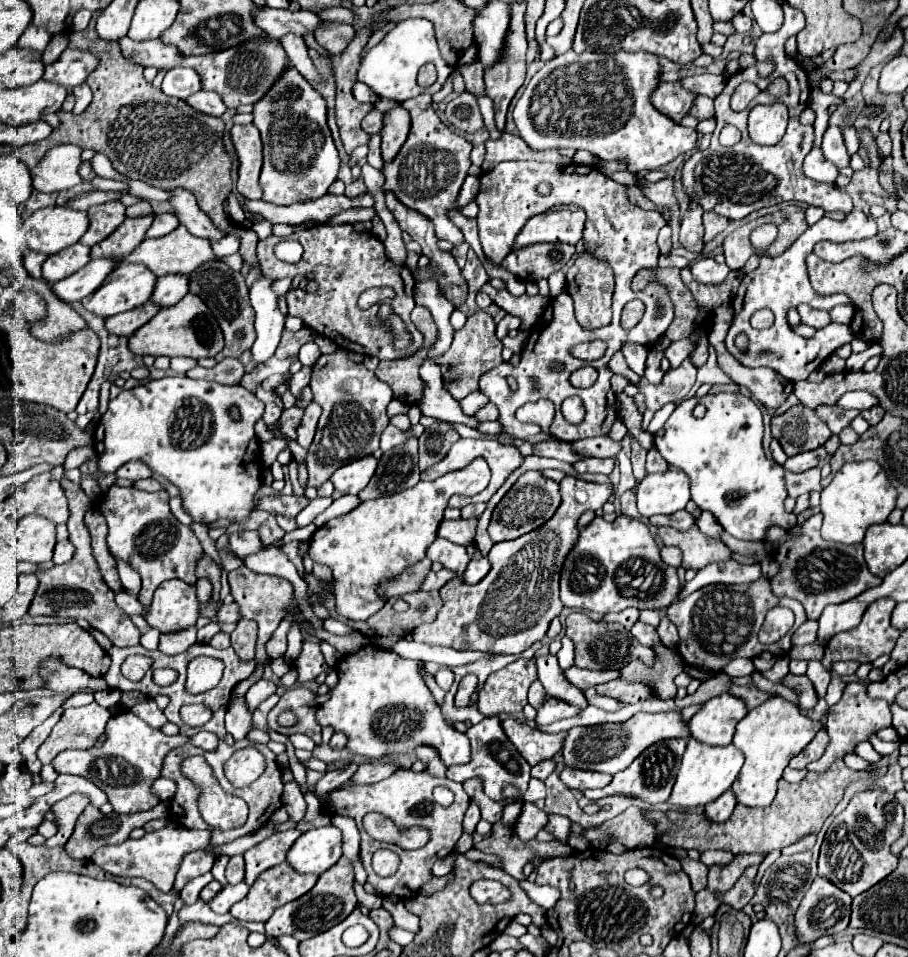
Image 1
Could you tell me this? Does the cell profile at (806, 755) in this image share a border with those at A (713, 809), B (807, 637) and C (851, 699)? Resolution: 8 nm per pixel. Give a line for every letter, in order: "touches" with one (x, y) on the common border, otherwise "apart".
A: apart
B: apart
C: touches (823, 752)

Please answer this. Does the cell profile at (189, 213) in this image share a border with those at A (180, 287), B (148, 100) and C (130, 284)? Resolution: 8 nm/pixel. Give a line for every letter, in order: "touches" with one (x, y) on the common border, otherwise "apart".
A: apart
B: touches (199, 207)
C: apart

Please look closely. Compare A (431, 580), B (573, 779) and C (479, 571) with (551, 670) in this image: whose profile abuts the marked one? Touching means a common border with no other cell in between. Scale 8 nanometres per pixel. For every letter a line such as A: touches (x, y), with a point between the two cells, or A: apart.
A: apart
B: apart
C: apart

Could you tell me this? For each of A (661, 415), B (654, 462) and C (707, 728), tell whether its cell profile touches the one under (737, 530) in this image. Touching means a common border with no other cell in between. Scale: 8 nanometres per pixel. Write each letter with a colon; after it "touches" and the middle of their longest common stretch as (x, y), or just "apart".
A: touches (665, 421)
B: touches (662, 457)
C: apart

